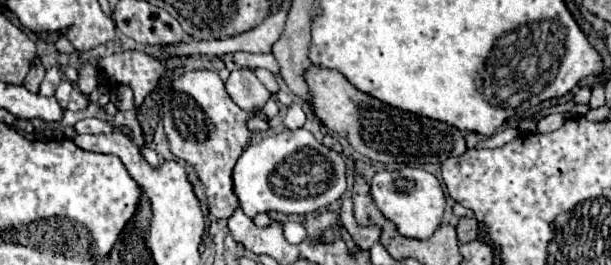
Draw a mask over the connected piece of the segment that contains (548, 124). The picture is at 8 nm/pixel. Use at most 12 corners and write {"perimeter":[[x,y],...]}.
{"perimeter":[[549,114],[537,122],[539,134],[557,130],[571,114]]}

